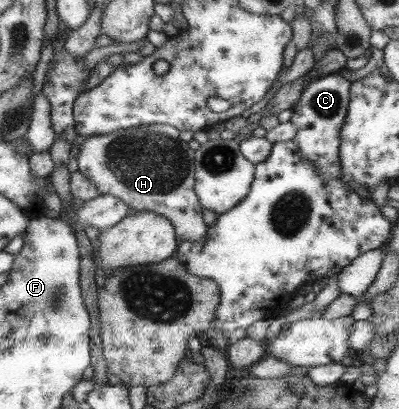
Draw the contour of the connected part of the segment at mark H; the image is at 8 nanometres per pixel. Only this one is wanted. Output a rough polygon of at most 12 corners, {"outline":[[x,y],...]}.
{"outline":[[167,125],[81,139],[99,194],[203,242],[194,150]]}

